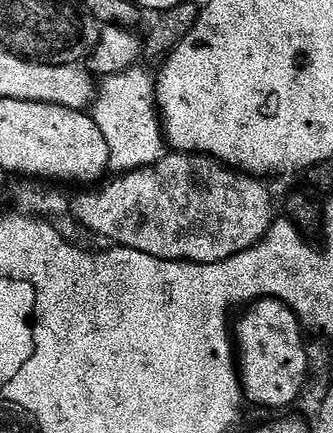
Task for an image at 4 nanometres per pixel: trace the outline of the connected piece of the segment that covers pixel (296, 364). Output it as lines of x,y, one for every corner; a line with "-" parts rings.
258,299
243,308
240,324
234,327
234,343
238,348
240,385
249,404
261,403
264,407
288,407
304,391
308,383
308,351
304,348
302,324
292,308
277,299

